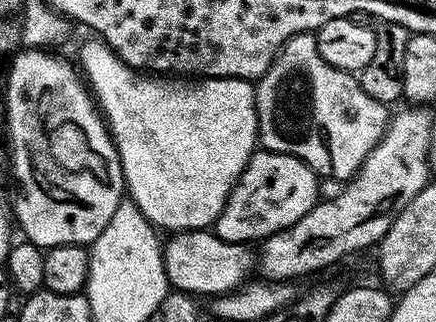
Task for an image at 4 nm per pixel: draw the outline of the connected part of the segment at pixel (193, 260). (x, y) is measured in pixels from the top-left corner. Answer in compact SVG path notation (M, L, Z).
M209 229L178 232L173 237L170 243L165 243L162 258L166 262L166 279L175 291L191 296L217 296L229 294L247 281L246 273L252 270L252 254L245 245L226 242Z

